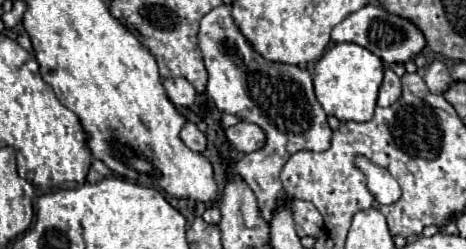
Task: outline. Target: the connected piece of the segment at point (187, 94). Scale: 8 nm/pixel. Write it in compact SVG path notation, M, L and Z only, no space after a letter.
M168 78L168 80L164 80L164 90L166 90L168 100L174 106L188 108L188 106L194 104L196 92L194 92L192 84L186 78Z

